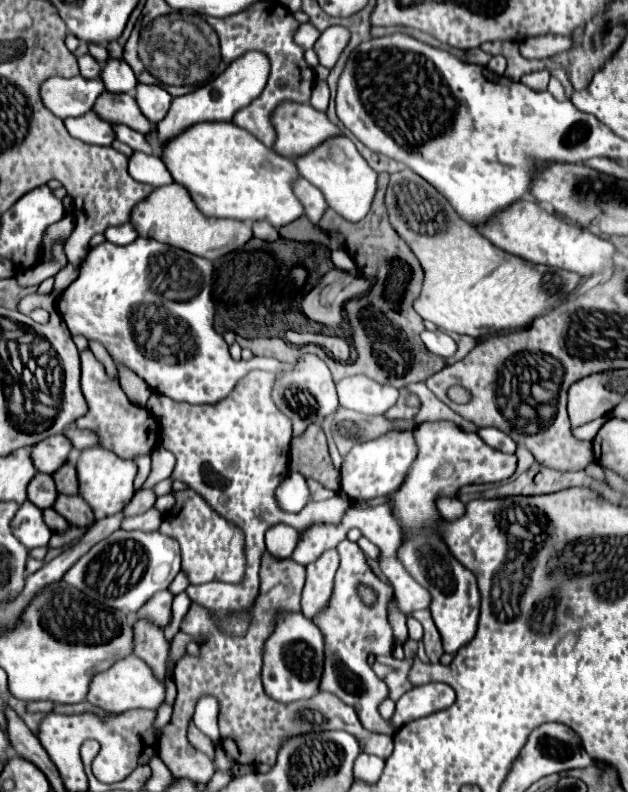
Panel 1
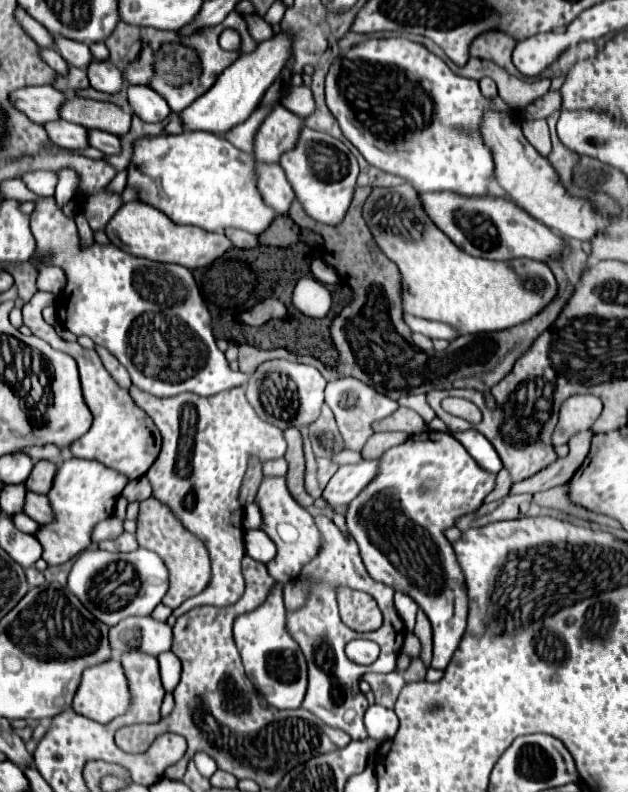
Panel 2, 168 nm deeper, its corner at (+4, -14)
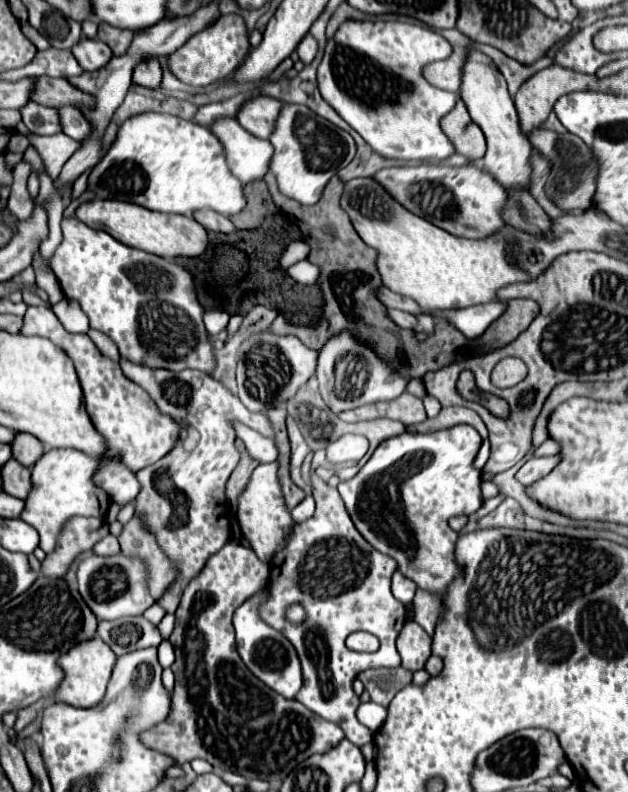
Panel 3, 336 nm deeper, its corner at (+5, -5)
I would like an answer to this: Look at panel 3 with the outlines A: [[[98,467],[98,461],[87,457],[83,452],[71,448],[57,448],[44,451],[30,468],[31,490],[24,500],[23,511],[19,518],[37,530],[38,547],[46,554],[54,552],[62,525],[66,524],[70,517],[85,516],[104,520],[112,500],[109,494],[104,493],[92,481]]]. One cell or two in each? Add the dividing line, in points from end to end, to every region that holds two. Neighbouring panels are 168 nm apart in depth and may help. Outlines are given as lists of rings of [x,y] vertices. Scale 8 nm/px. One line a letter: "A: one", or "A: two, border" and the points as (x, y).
A: one

